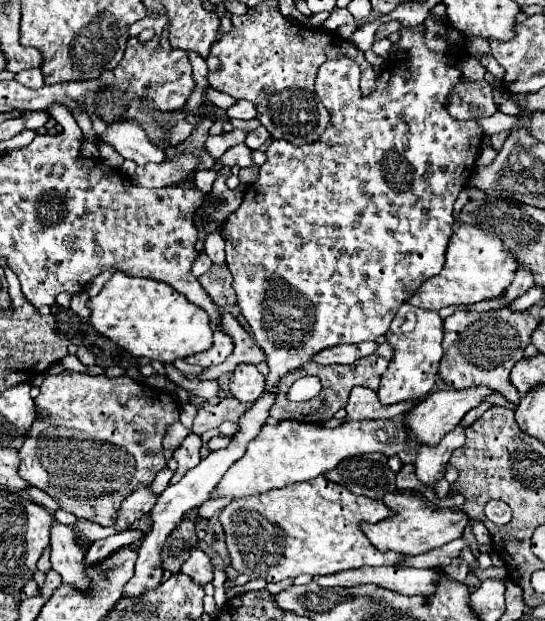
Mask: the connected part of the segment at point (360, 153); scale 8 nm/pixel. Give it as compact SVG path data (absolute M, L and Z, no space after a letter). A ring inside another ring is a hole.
M429 16L425 20L425 32L419 34L419 32L413 32L409 28L401 28L401 40L397 42L397 46L401 50L405 50L409 54L409 58L405 58L403 62L391 62L387 66L385 72L379 74L377 78L377 90L363 98L361 96L361 90L359 87L360 82L360 67L359 65L351 60L350 58L340 58L331 60L331 62L325 62L319 72L317 72L317 78L315 78L315 92L317 96L321 98L323 106L329 110L329 126L327 130L321 134L321 138L313 144L307 144L307 146L293 146L285 140L273 140L269 150L267 150L267 162L259 168L259 178L247 186L245 190L245 196L243 196L243 202L241 206L227 216L225 224L221 226L221 230L225 230L225 236L227 236L227 242L225 242L225 254L227 254L227 266L233 274L233 288L237 292L237 302L239 302L239 308L241 308L241 314L245 316L247 324L251 326L253 330L253 336L255 336L255 342L257 346L267 354L267 364L269 364L269 376L267 376L267 386L265 386L265 394L245 412L245 416L241 418L239 422L239 432L233 436L229 448L225 450L219 450L219 452L211 452L207 458L203 458L193 470L189 470L177 484L173 486L167 486L167 490L159 496L157 504L153 506L151 510L151 530L143 536L141 540L141 546L139 546L139 552L137 552L137 562L135 562L135 572L133 572L133 578L125 584L123 588L123 596L129 598L139 598L143 596L147 590L153 590L161 584L161 576L163 576L163 566L161 566L161 546L165 544L165 538L181 524L183 516L193 510L193 508L199 508L203 504L203 500L209 500L209 494L211 490L219 484L219 480L223 478L223 474L229 470L229 466L233 462L237 462L243 454L245 454L245 448L247 444L259 434L259 430L265 426L265 420L269 418L269 408L275 404L275 390L277 390L277 382L281 376L285 376L287 372L291 370L297 370L299 366L303 366L305 362L309 362L319 350L323 348L329 348L329 346L337 346L337 344L359 344L359 342L365 342L365 340L377 340L379 336L385 336L387 330L389 330L389 324L391 320L395 318L397 314L397 308L409 300L417 290L419 286L437 276L443 268L443 262L445 262L445 250L447 250L447 242L451 238L451 228L453 228L453 216L451 216L451 210L453 210L453 204L459 196L459 192L467 186L471 174L473 174L473 168L475 168L475 160L477 160L477 154L479 154L479 148L481 148L481 142L483 142L483 130L479 126L477 120L455 120L449 116L449 112L445 110L445 100L447 100L447 94L451 92L451 88L461 80L461 72L455 68L455 66L447 66L447 54L453 52L453 50L463 50L465 44L463 44L463 38L461 34L449 26L445 20L435 20L433 16Z

